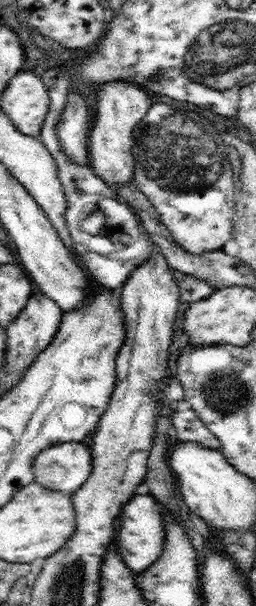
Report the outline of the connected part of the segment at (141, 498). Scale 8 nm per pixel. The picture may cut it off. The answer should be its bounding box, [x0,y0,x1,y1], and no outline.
[116,493,165,575]

